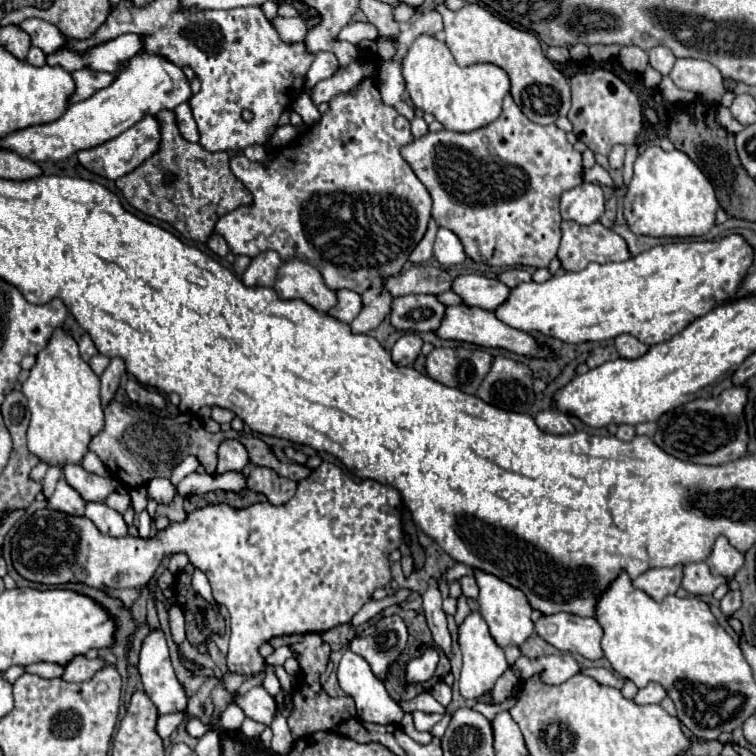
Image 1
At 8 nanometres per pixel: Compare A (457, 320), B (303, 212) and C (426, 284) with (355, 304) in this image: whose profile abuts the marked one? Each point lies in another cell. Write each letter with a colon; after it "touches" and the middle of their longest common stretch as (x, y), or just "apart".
A: apart
B: touches (349, 289)
C: apart

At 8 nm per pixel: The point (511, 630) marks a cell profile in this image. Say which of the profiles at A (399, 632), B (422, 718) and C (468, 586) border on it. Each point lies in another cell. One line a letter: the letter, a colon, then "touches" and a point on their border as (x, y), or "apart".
A: apart
B: apart
C: touches (477, 586)

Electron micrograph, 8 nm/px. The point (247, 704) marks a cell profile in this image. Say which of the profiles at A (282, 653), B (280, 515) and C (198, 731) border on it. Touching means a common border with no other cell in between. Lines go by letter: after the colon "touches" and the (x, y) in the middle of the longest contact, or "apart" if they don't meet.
A: apart
B: touches (267, 691)
C: apart

